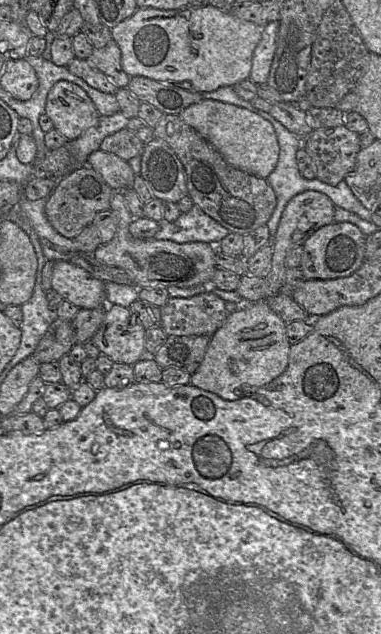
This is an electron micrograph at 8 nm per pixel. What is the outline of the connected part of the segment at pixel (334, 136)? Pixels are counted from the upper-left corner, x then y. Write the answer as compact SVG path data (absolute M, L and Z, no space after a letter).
M345 125L313 130L303 140L303 147L315 165L317 178L333 186L353 171L361 150L359 134Z

